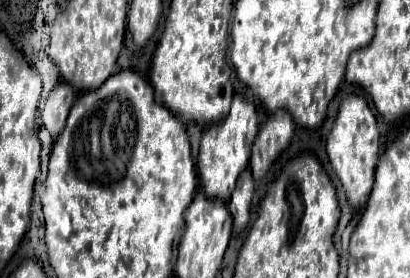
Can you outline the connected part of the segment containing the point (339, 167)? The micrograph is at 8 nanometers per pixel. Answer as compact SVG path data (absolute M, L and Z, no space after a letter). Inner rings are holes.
M352 94L342 100L342 106L326 140L326 152L336 176L342 182L350 208L352 210L364 208L374 186L374 170L380 156L380 132L372 110L362 96Z

